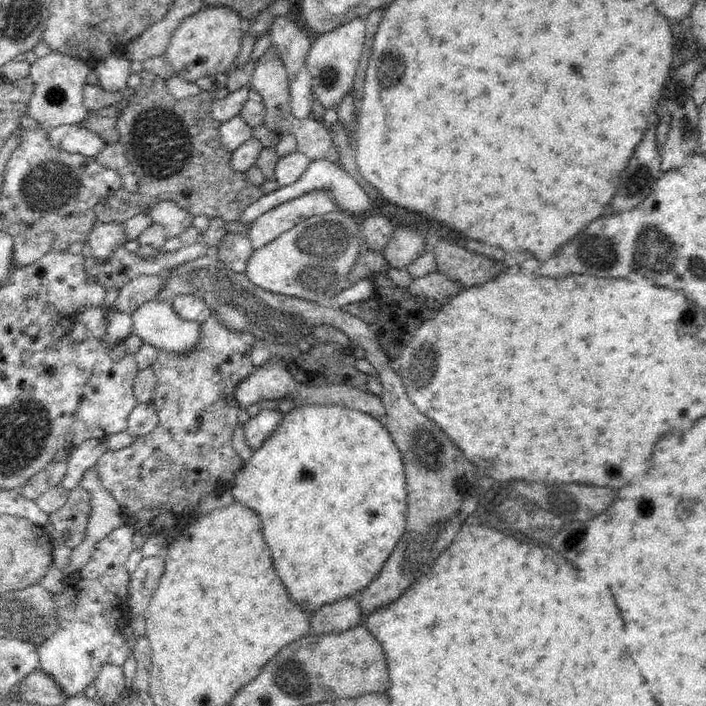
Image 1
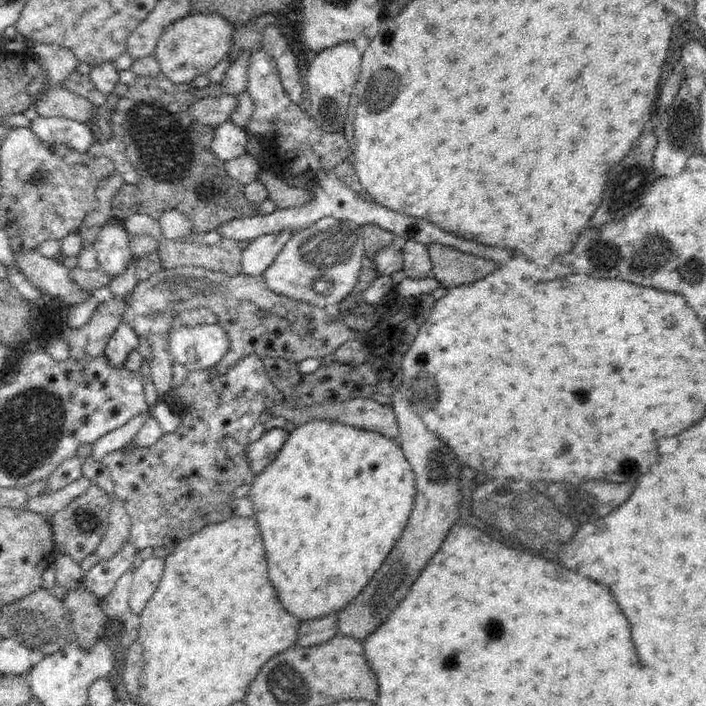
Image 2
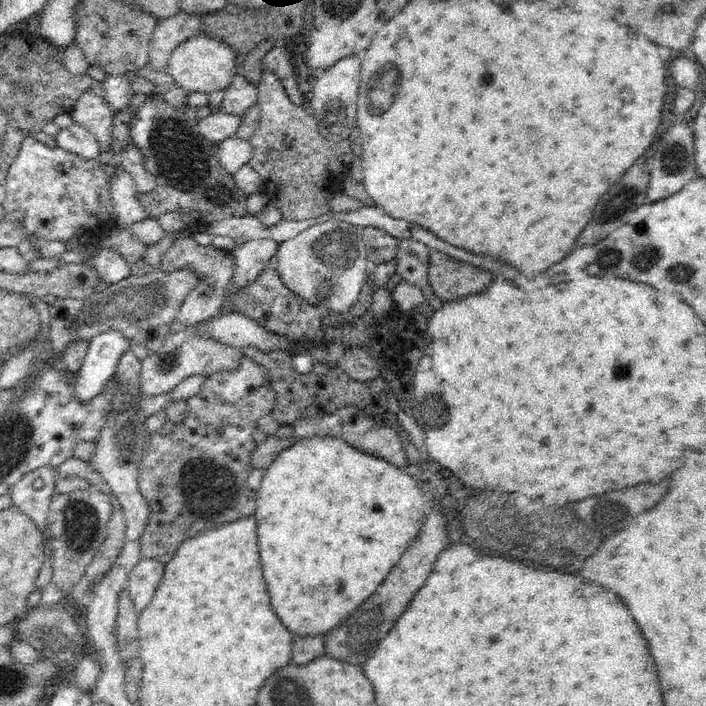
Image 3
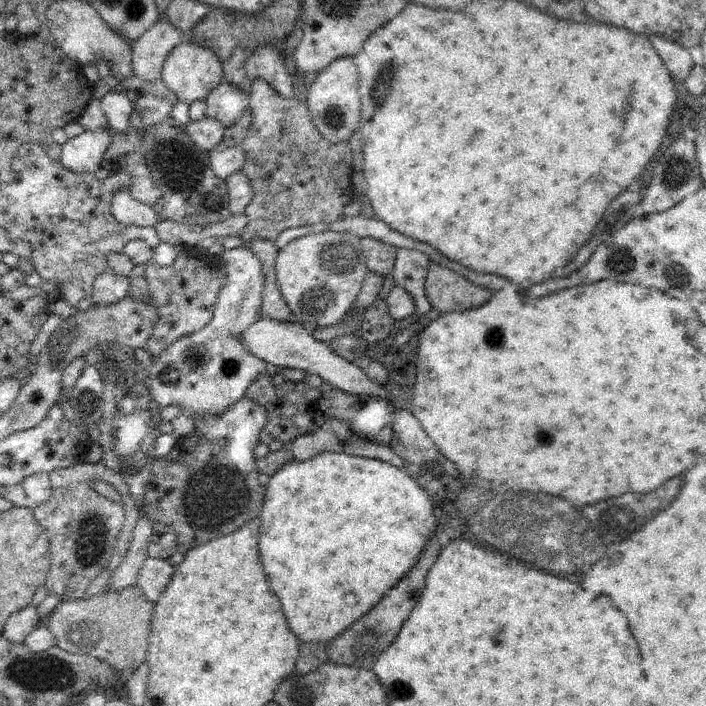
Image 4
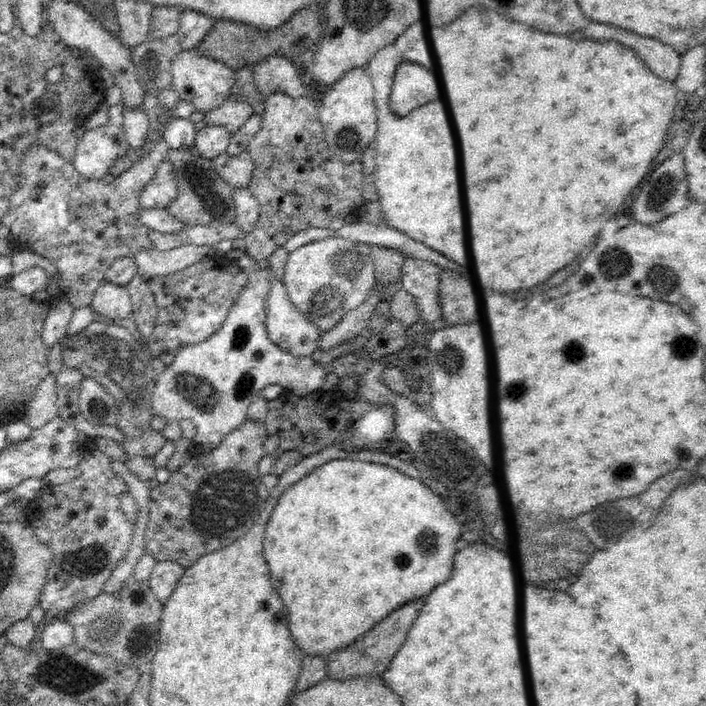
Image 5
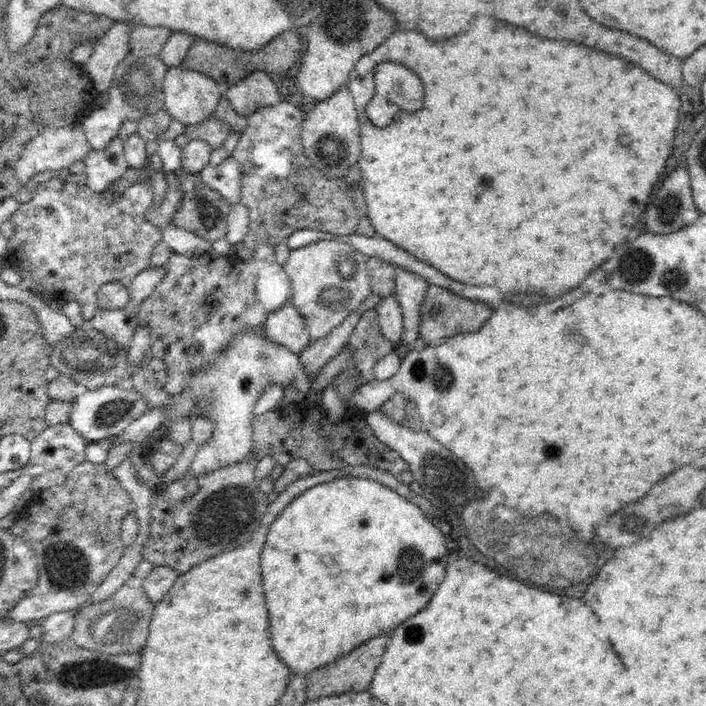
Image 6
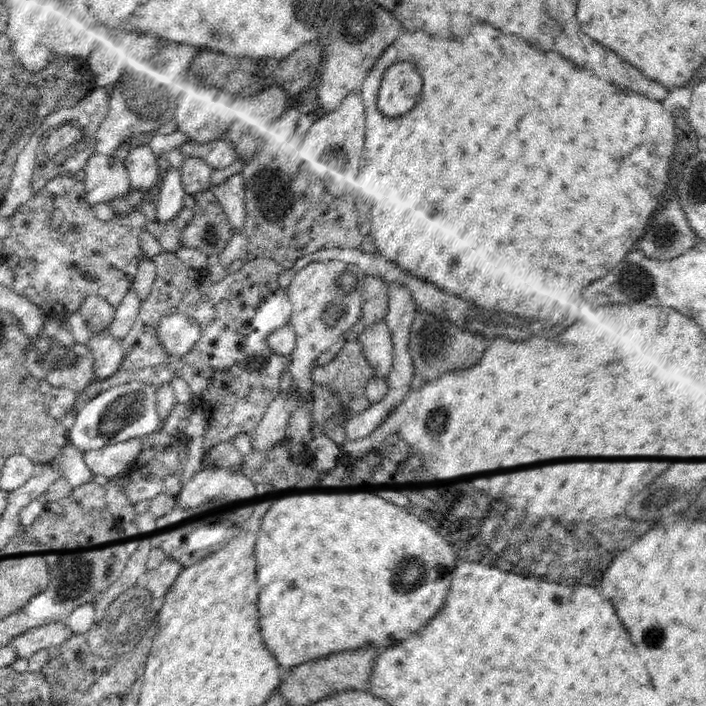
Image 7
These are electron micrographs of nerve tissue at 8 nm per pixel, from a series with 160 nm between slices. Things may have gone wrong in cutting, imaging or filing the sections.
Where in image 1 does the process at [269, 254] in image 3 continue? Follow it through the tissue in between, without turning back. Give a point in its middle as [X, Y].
[276, 221]

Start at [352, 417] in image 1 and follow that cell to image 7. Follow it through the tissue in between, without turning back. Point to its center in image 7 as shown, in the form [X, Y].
[345, 567]

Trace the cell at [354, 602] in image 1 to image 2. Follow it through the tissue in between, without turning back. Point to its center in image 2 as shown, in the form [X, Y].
[312, 633]

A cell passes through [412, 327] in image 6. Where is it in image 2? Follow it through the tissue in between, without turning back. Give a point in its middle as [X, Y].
[417, 265]

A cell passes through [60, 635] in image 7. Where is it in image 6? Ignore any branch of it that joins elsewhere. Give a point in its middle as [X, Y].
[6, 636]

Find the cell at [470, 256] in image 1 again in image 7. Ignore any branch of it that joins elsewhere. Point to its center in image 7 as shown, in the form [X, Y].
[435, 347]

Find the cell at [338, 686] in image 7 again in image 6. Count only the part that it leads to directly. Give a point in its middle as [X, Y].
[353, 674]

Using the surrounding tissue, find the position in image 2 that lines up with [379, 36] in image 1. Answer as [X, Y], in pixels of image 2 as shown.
[374, 49]

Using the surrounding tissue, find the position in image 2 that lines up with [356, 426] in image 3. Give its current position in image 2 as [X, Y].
[353, 421]

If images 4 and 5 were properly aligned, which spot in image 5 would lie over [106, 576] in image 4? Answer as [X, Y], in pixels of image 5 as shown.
[110, 575]

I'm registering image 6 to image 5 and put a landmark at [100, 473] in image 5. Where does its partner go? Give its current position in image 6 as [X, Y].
[95, 478]

